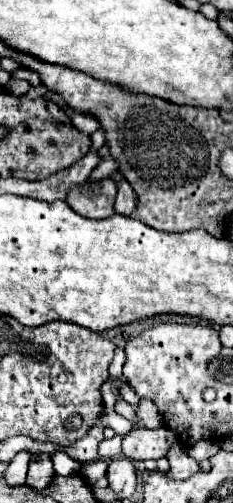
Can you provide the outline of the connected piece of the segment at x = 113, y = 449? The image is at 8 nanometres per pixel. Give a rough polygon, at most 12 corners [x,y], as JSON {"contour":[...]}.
{"contour":[[120,436],[100,442],[100,456],[114,458],[122,454]]}

